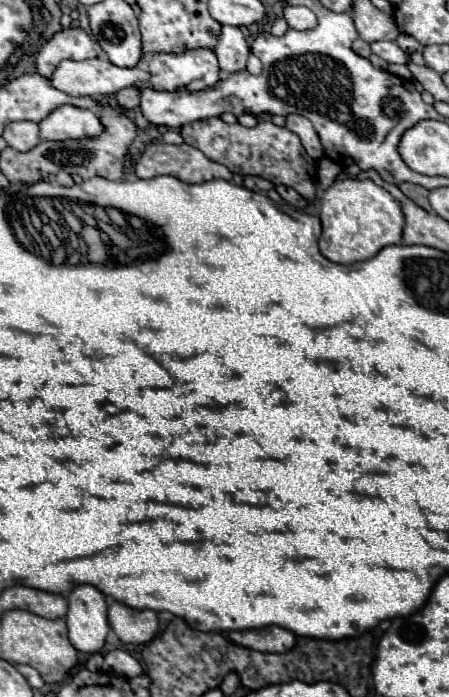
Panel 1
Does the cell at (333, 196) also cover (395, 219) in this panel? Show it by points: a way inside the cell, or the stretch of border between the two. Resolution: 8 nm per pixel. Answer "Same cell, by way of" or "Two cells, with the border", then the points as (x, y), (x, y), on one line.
Same cell, by way of (359, 190), (383, 198)

